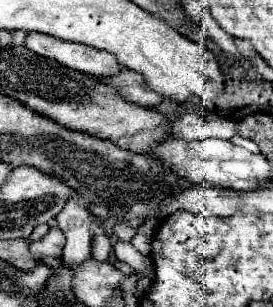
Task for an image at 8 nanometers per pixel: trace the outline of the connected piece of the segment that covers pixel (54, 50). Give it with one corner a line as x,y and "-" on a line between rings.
28,32
24,44
34,54
56,60
62,66
68,66
84,74
92,74
100,78
100,76
112,76
120,72
120,64
112,54
96,50
86,44
66,42
66,40
60,40
48,34
38,34
38,32

